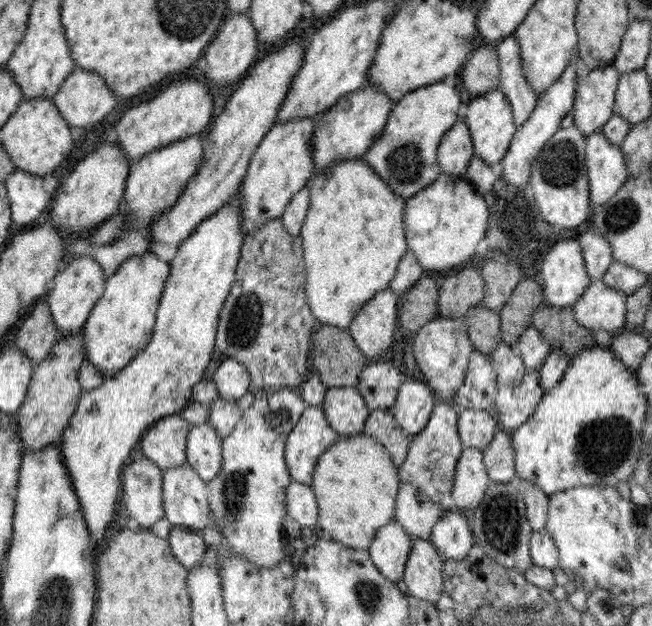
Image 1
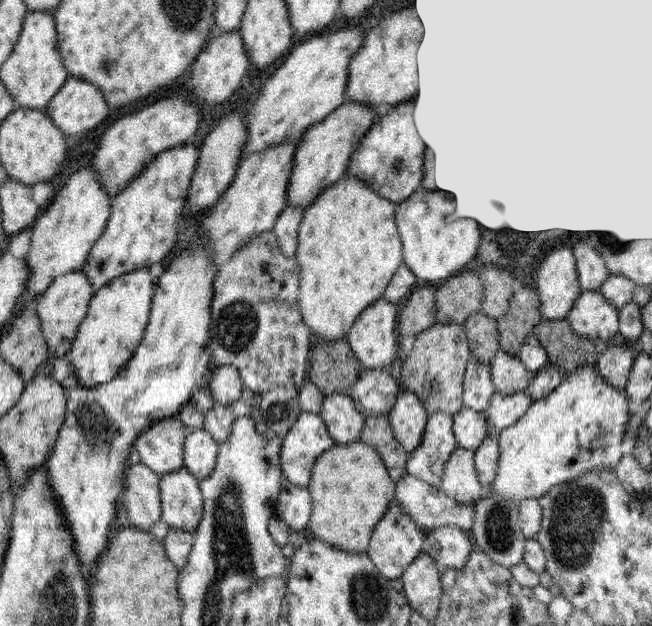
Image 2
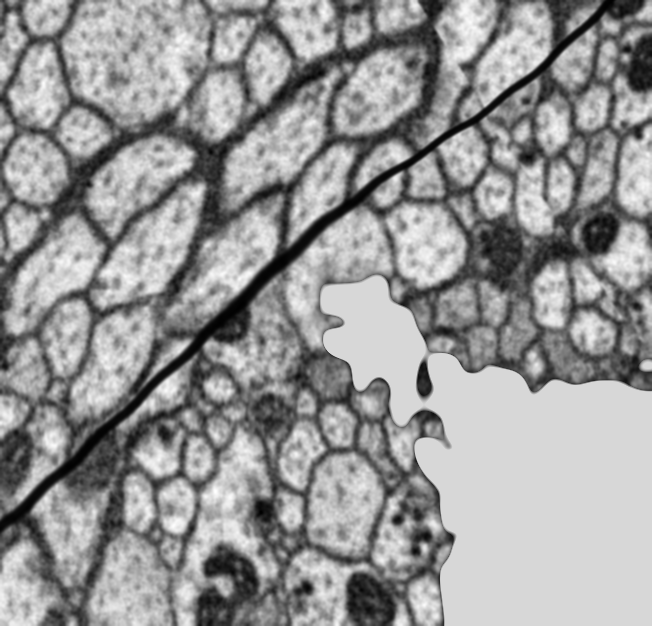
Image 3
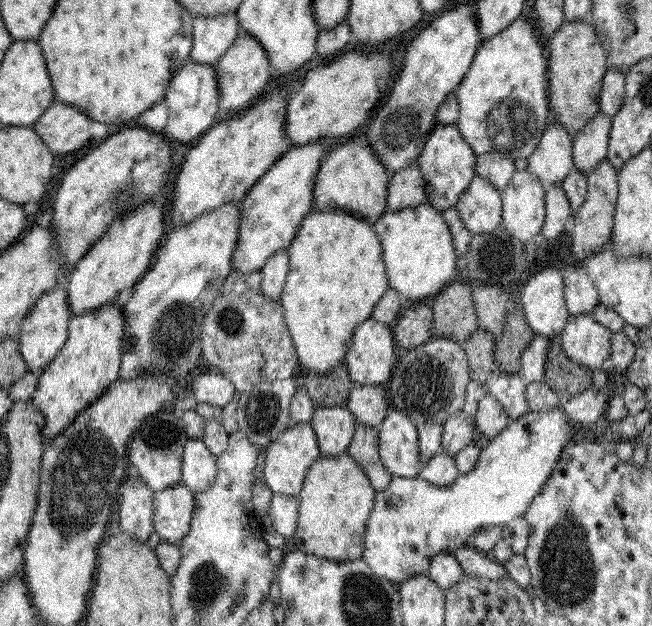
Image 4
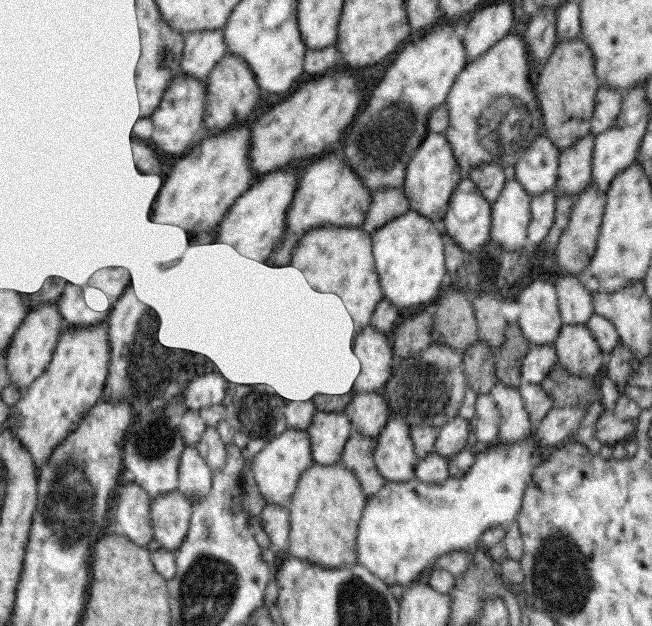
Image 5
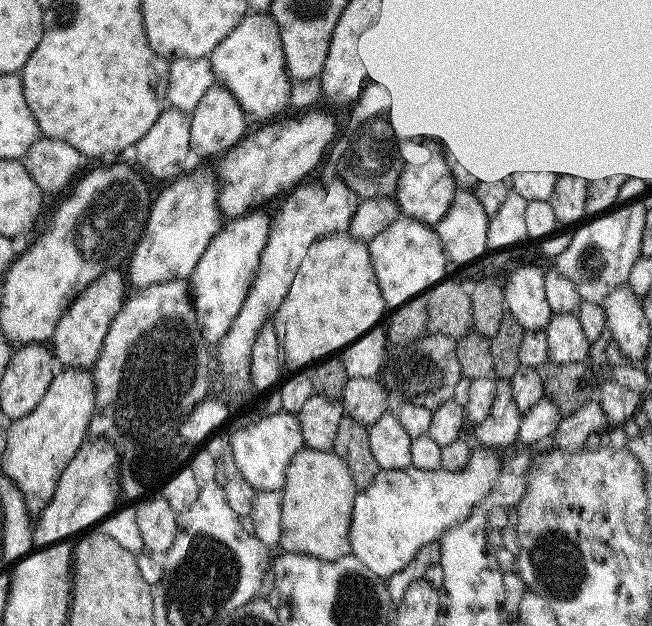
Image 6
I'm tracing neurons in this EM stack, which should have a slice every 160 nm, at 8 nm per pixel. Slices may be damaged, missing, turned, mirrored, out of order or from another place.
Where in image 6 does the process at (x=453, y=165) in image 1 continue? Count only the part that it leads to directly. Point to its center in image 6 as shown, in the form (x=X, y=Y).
(x=375, y=216)

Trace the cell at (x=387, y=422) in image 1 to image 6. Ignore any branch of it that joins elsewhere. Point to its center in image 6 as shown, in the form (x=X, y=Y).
(x=353, y=440)

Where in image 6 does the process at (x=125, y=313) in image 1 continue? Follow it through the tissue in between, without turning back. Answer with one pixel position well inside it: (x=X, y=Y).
(x=39, y=446)

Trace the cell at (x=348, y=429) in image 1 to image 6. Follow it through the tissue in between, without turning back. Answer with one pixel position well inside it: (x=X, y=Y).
(x=319, y=419)

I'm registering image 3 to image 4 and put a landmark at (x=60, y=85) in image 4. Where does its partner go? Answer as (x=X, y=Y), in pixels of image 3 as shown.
(x=71, y=99)

